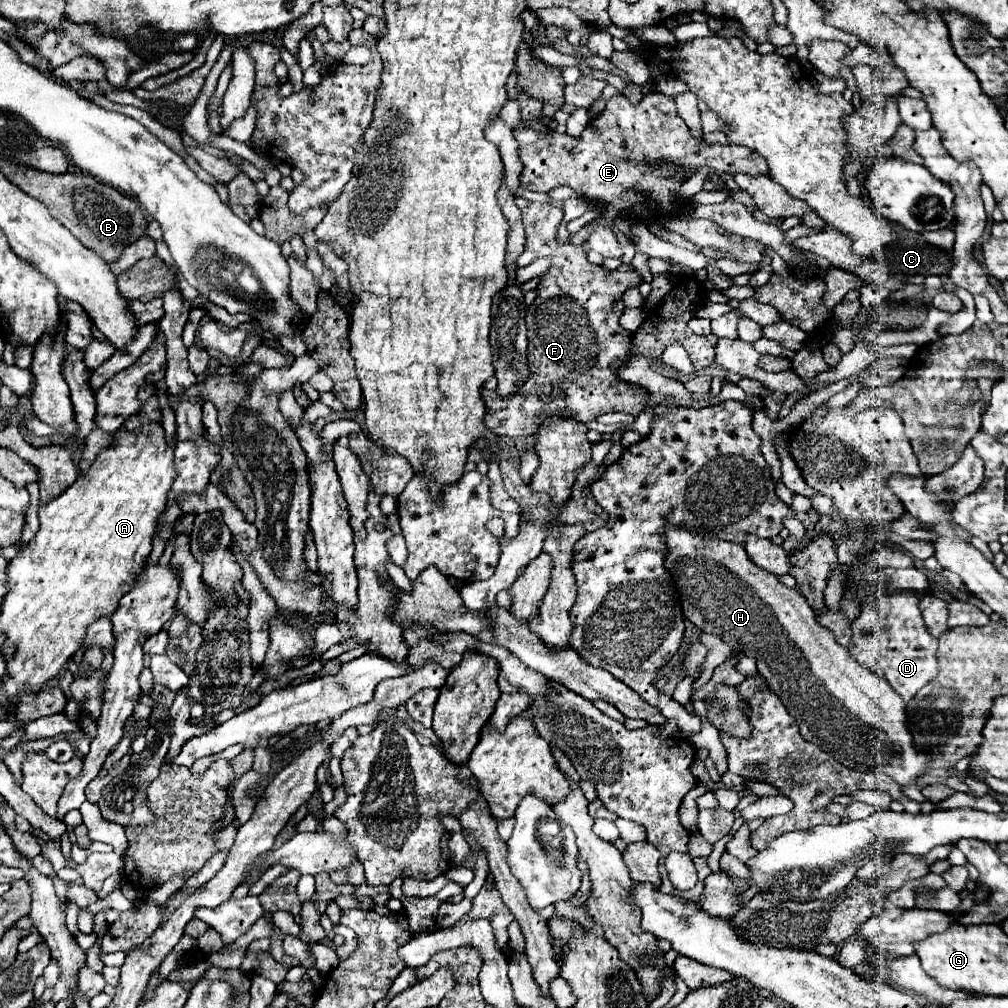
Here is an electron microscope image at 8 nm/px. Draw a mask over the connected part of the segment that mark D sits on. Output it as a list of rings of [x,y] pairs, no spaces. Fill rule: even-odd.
[[[878,589],[868,591],[866,601],[862,601],[860,615],[852,621],[850,627],[852,647],[848,653],[852,659],[886,679],[906,703],[938,675],[938,639],[928,633],[914,593],[894,591],[880,595]]]

